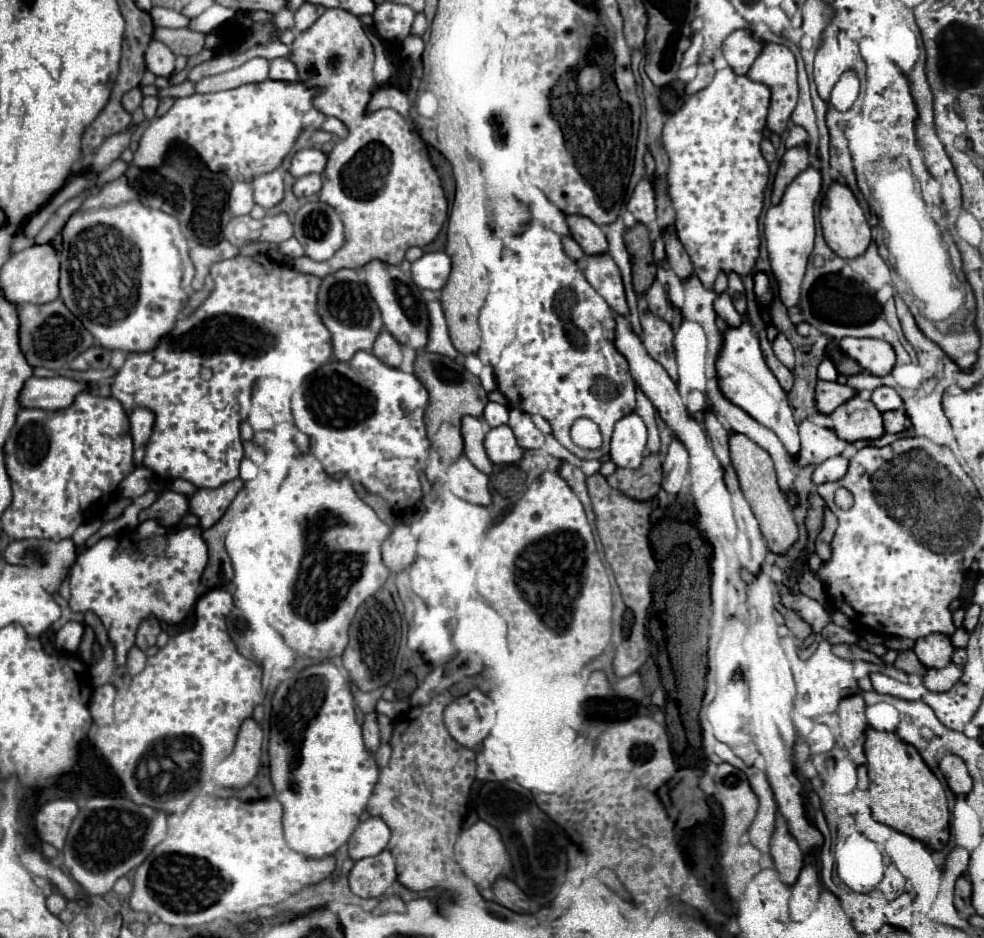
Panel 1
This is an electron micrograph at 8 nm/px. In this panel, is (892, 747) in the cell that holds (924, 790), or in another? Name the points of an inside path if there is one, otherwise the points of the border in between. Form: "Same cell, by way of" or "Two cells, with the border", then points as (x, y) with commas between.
Same cell, by way of (908, 771)

